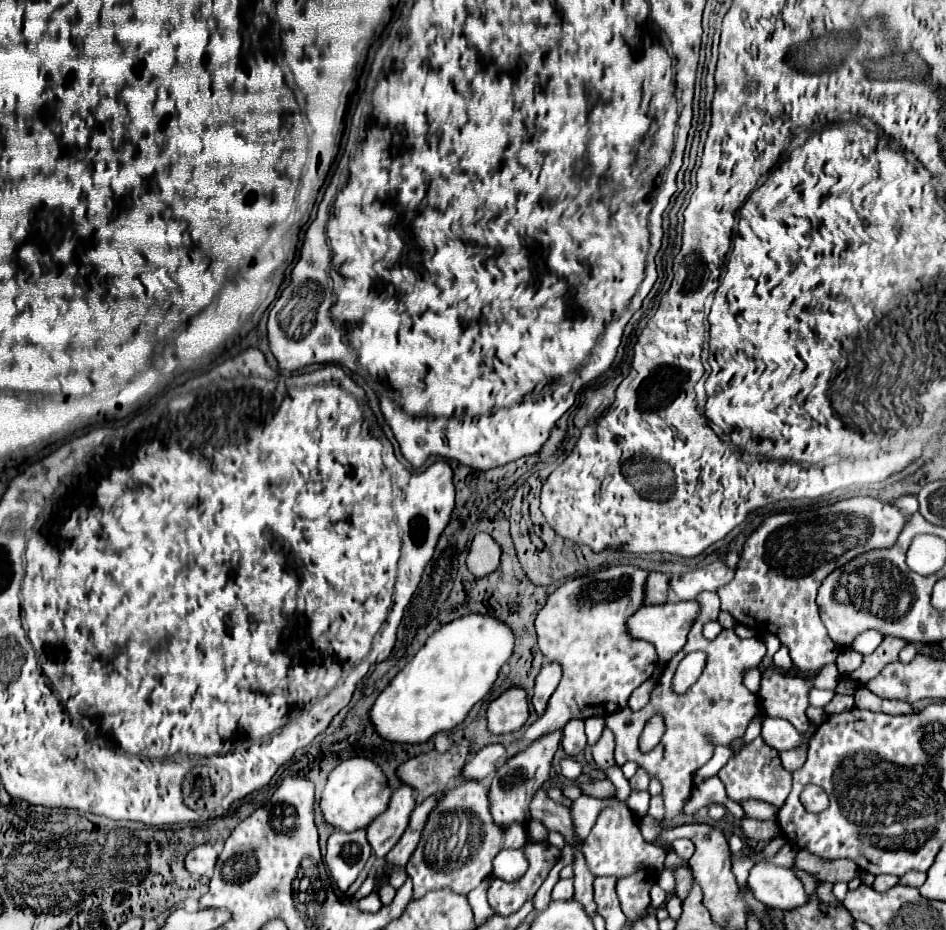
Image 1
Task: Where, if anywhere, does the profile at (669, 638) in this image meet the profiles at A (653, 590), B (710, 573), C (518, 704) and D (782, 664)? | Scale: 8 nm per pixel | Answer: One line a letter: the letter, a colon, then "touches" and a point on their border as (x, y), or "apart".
A: touches (657, 604)
B: touches (685, 600)
C: apart
D: apart

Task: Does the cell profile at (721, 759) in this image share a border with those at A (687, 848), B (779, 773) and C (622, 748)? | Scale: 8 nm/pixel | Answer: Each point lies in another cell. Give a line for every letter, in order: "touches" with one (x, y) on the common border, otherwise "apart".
A: apart
B: touches (725, 764)
C: touches (707, 761)

